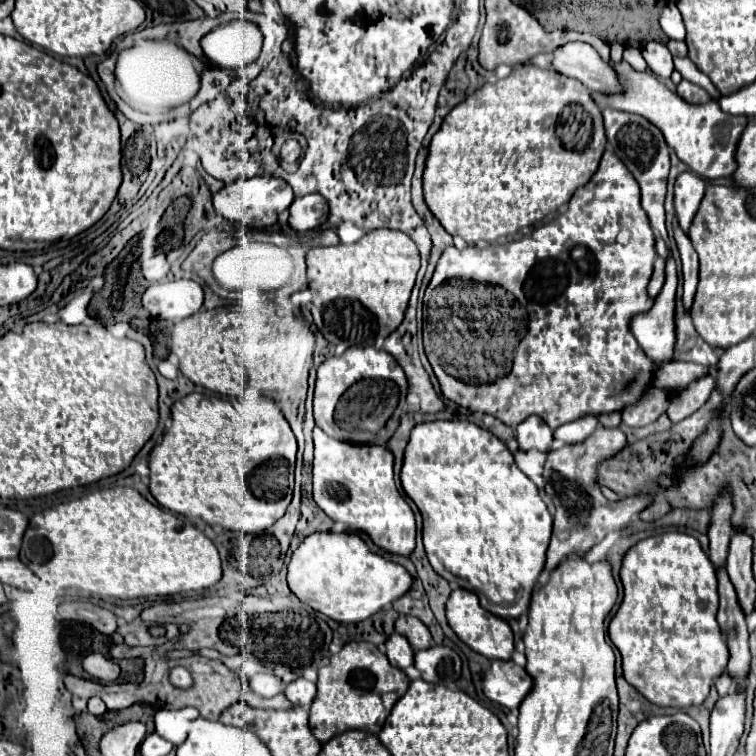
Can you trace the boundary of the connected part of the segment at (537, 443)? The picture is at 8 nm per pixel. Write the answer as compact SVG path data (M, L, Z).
M531 416L517 426L517 442L519 442L519 450L523 452L533 448L541 452L549 452L553 442L553 432L541 418Z

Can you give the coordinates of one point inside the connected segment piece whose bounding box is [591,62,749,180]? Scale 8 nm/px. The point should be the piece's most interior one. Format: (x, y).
(703, 136)

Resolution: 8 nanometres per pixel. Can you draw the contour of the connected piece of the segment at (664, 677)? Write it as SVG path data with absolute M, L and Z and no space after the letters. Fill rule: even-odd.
M665 532L631 546L623 560L619 578L623 584L623 604L609 624L609 638L623 658L623 676L649 702L657 706L689 708L699 706L709 696L709 688L727 668L727 644L715 620L719 596L715 568L699 542L681 532Z

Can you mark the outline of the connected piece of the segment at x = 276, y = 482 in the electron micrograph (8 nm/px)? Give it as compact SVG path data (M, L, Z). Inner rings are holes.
M192 393L179 398L171 408L173 426L163 442L149 456L149 492L167 510L187 518L201 518L211 526L237 532L263 532L273 526L287 510L293 494L295 436L283 418L283 412L271 398L237 400L218 395Z

